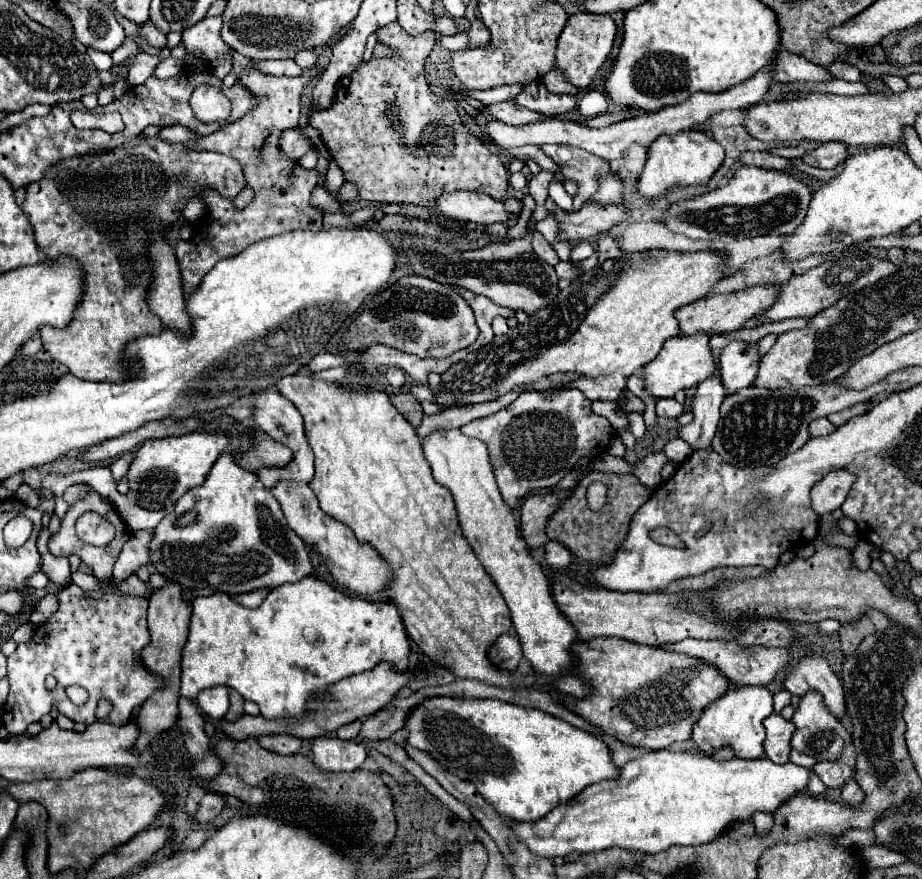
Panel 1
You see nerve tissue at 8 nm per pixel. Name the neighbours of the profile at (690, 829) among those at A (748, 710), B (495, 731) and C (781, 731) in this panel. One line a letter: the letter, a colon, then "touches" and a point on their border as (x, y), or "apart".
A: touches (749, 759)
B: touches (568, 800)
C: touches (775, 762)

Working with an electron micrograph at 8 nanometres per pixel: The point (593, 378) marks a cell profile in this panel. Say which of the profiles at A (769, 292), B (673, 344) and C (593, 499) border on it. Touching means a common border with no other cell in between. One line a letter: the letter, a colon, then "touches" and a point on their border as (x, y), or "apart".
A: touches (683, 306)
B: touches (659, 350)
C: apart

